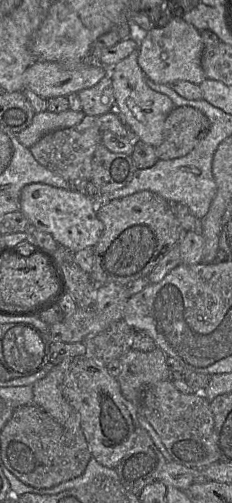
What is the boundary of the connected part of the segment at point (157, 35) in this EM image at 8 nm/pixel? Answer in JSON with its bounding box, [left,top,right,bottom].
[137,17,206,85]

